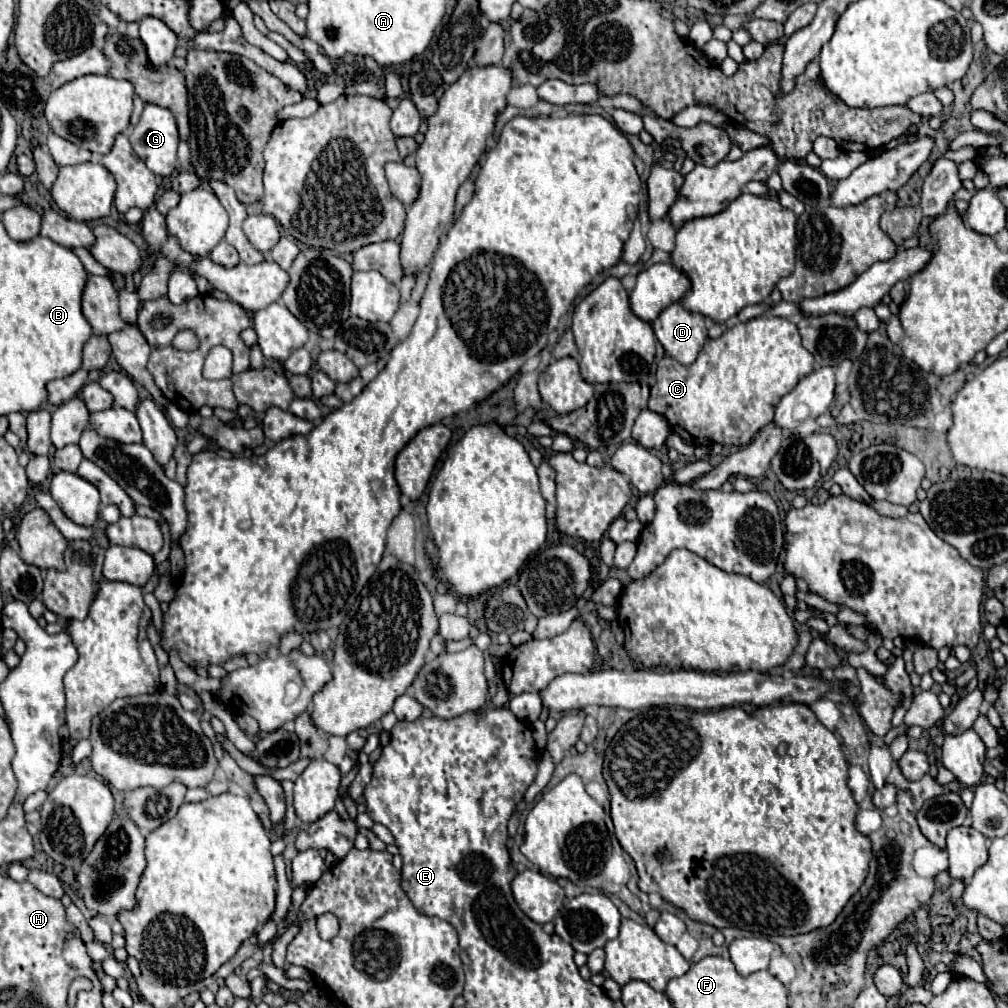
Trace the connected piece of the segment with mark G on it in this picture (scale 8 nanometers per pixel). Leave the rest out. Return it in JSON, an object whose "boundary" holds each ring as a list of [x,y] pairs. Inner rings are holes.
{"boundary":[[[146,104],[140,122],[130,134],[134,152],[158,176],[170,176],[176,168],[178,128],[172,112],[156,104]]]}

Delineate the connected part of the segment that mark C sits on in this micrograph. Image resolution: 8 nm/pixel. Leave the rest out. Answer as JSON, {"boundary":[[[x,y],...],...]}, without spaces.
{"boundary":[[[760,316],[738,322],[716,340],[708,338],[694,364],[684,366],[664,356],[648,408],[660,412],[690,446],[740,446],[752,442],[758,430],[772,422],[778,400],[812,370],[814,356],[802,346],[796,324],[788,318]]]}

